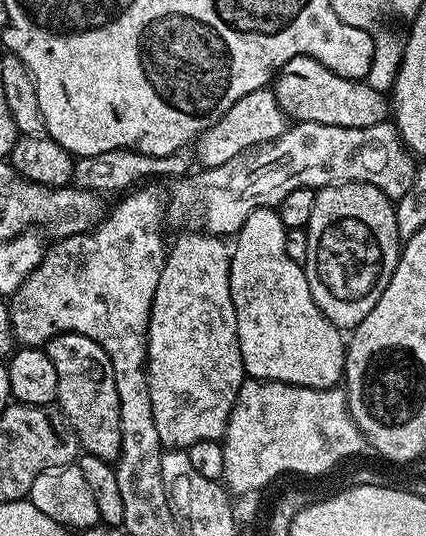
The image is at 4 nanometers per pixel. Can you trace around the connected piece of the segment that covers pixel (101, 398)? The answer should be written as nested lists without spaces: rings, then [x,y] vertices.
[[[61,332],[52,336],[44,345],[55,374],[59,374],[59,390],[56,407],[69,421],[77,434],[78,445],[88,455],[113,462],[121,454],[121,431],[119,430],[119,390],[115,390],[115,370],[111,358],[91,338],[74,332]]]

